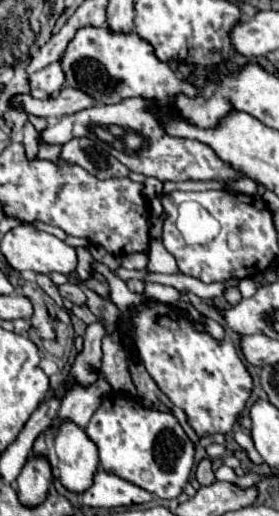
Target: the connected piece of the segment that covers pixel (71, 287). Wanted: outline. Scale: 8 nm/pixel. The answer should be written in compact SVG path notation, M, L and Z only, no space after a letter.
M67 282L67 284L61 284L59 286L59 294L63 296L63 298L69 298L73 304L85 304L85 292L81 290L81 286L77 286L77 284L71 284L71 282Z

